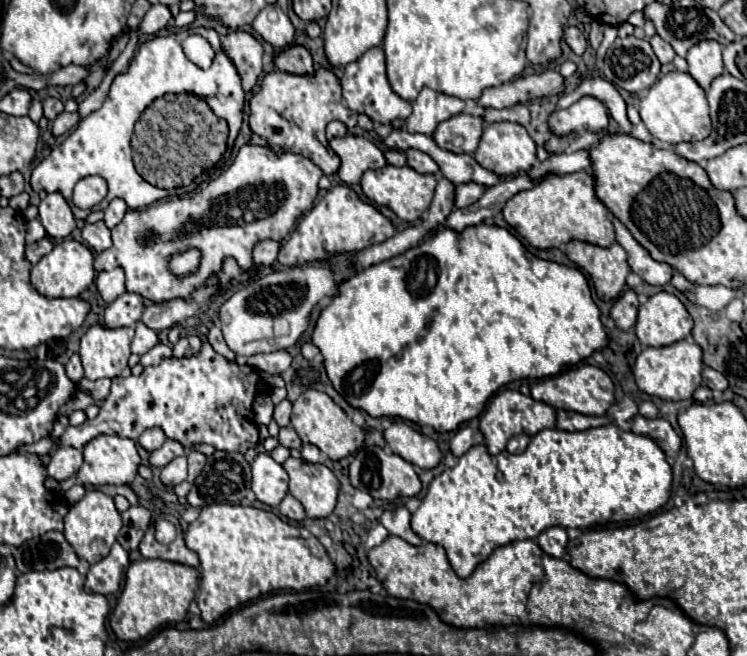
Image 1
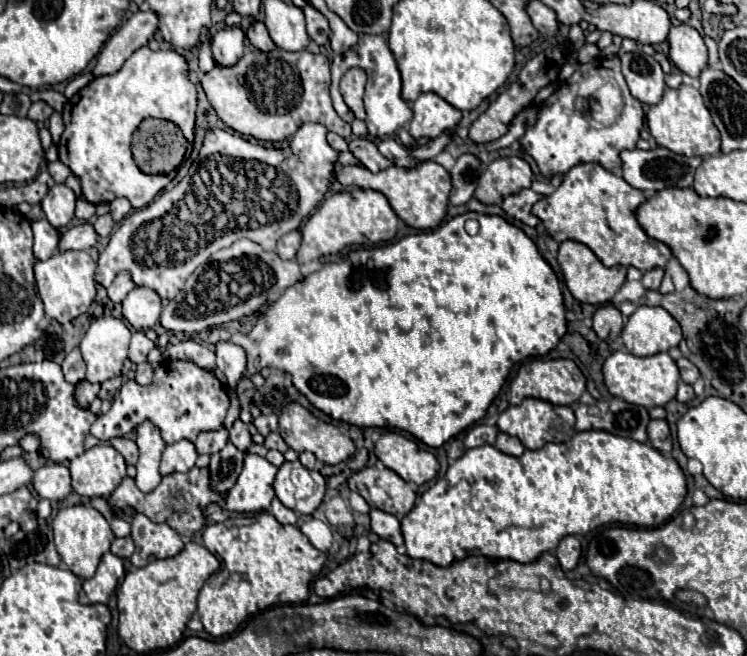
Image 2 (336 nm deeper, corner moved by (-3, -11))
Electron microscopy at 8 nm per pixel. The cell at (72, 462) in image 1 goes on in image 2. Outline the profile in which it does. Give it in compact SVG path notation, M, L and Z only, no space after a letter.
M48 463L36 469L32 475L32 487L38 493L38 497L48 499L52 503L64 499L72 491L68 467L60 463Z

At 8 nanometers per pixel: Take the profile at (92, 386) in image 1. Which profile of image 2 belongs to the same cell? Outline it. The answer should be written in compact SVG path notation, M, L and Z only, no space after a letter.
M80 381L80 383L76 385L76 401L78 401L78 405L80 405L80 407L88 407L88 405L96 399L98 389L100 389L100 385L96 385L96 383Z

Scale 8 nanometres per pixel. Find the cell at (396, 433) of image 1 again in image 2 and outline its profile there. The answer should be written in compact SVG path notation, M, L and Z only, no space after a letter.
M392 431L376 441L374 453L388 469L416 485L432 481L438 473L438 459L430 451L420 449L414 441Z

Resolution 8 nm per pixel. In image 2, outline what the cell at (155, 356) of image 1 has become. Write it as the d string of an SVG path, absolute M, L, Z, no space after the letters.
M140 363L136 367L136 383L138 385L148 385L152 381L152 375L154 375L154 369L148 363Z

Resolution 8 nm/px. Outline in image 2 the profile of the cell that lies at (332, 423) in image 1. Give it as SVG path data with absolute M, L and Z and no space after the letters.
M298 403L286 405L286 407L282 409L280 417L278 417L278 423L280 423L278 433L284 437L284 441L286 441L286 445L288 445L290 449L294 449L294 451L298 451L298 453L310 451L310 453L316 455L318 461L324 461L324 463L328 463L328 465L342 463L342 461L346 461L346 459L356 451L352 439L346 437L344 433L340 433L338 427L334 427L332 423L318 421L308 409L300 407Z

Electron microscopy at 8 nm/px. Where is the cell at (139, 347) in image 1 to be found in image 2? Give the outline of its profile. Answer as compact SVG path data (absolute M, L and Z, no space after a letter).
M136 331L132 335L132 341L130 341L130 353L128 353L128 359L132 363L144 363L146 361L146 355L154 349L156 345L142 333L142 331Z

